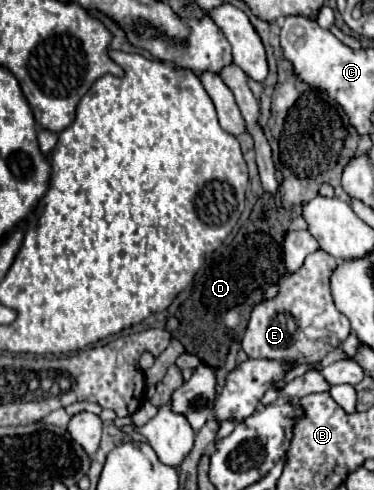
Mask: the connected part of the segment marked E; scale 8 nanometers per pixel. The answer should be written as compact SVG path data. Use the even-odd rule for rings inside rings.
M317 250L305 258L297 272L279 278L279 294L259 302L251 312L245 336L241 340L241 346L249 358L271 358L297 364L319 362L347 340L351 330L349 320L335 308L329 290L329 276L335 266L337 260L331 254ZM309 328L323 330L323 334L319 338L309 338Z

